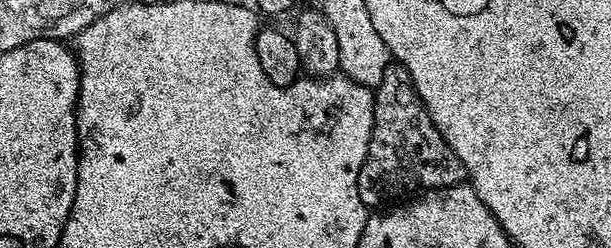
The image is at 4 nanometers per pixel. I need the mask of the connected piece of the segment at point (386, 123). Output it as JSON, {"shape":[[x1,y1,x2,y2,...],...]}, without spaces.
{"shape":[[390,62,381,83,374,88,374,129,366,161,358,173,358,197,369,209,376,209,387,204,387,199,399,200,413,193,456,187,465,179,462,161,458,161,434,121,430,121,430,113,426,113,410,73,402,64]]}

